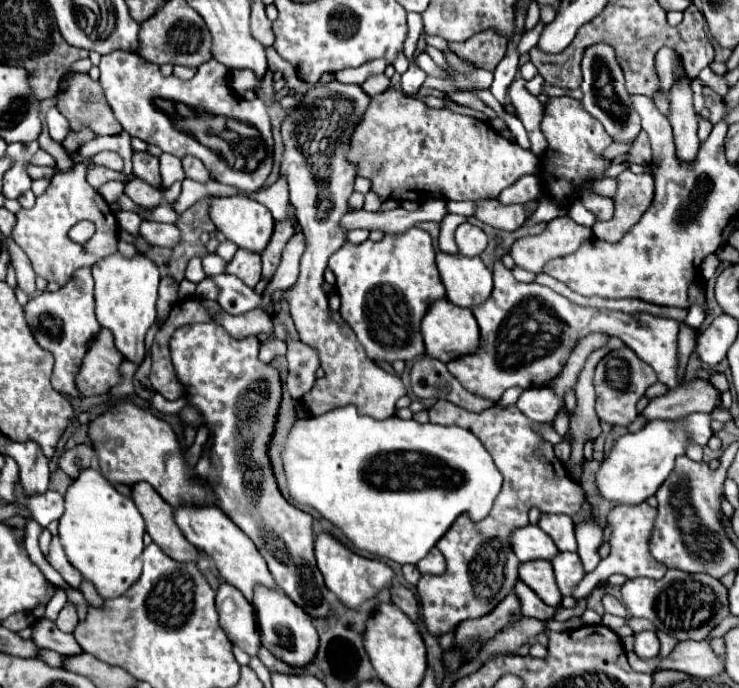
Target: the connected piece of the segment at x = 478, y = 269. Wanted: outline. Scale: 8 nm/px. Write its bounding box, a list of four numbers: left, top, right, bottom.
[437,252,493,308]

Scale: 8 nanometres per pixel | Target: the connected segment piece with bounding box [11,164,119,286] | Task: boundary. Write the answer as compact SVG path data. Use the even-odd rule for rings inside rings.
M75 164L71 172L55 172L49 188L43 196L37 198L35 206L29 210L19 210L15 214L17 224L13 228L11 238L29 256L33 270L39 276L47 278L49 282L59 282L61 286L67 284L67 280L77 268L93 266L95 262L117 252L119 224L115 212L111 212L109 204L101 200L99 192L87 184L85 170L85 164ZM81 220L89 220L95 224L95 234L85 244L77 244L67 236L71 226L75 226Z

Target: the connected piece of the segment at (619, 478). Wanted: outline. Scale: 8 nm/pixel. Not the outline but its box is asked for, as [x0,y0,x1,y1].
[595,414,713,506]

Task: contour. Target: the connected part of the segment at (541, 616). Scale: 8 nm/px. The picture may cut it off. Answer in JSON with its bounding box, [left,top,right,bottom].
[515,582,557,622]

